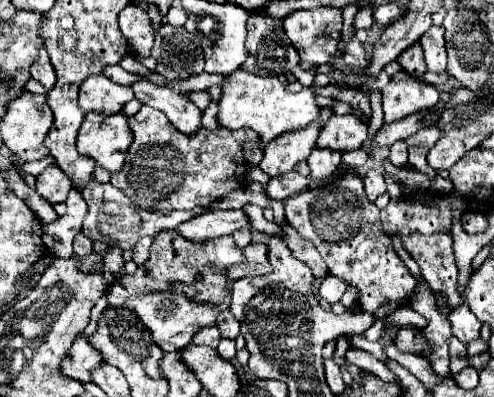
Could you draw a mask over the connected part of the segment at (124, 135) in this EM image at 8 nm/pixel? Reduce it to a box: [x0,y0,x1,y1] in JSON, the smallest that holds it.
[77,112,133,172]

